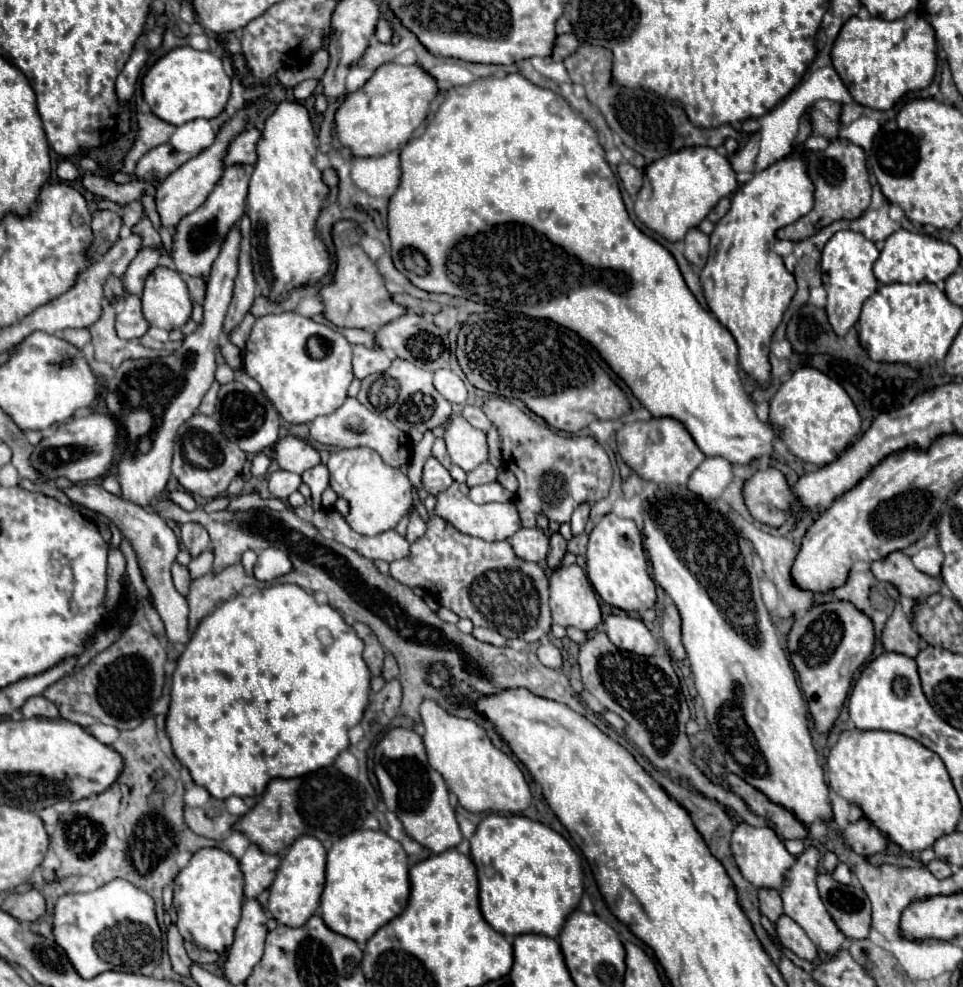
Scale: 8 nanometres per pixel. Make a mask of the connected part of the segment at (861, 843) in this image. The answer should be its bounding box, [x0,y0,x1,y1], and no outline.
[842,819,888,857]

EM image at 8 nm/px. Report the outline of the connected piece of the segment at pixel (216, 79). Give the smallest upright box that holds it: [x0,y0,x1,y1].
[142,45,230,125]

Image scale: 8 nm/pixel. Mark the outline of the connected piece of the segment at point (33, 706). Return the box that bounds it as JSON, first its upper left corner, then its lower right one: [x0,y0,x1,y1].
[20,695,58,719]

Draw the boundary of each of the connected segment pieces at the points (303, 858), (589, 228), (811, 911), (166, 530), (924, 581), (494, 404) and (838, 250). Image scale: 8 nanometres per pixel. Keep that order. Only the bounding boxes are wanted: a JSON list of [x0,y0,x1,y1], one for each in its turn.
[[268,835,326,927],[388,73,774,465],[780,847,844,955],[64,485,188,643],[870,551,940,599],[482,399,612,527],[822,231,880,337]]

